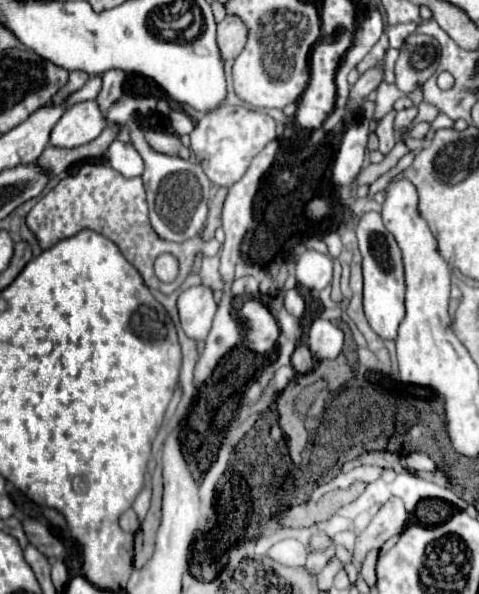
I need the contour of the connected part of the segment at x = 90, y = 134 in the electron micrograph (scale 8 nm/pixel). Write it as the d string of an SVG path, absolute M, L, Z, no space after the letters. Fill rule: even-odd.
M96 100L74 104L74 108L66 110L54 126L54 132L50 134L50 144L60 148L82 146L98 138L106 124L106 114L98 108Z

